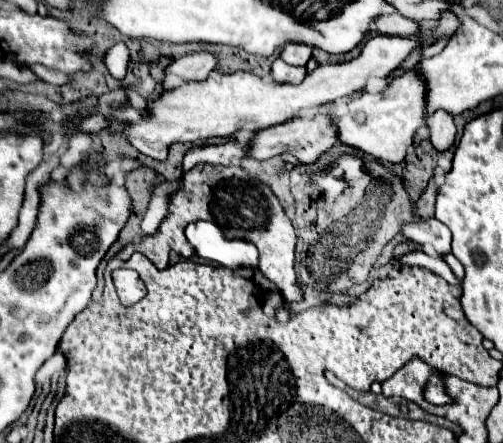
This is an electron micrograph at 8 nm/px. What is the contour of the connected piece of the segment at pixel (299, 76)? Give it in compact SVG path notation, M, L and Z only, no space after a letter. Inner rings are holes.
M275 59L271 65L271 77L275 83L301 83L305 79L305 67L291 67L281 59Z

